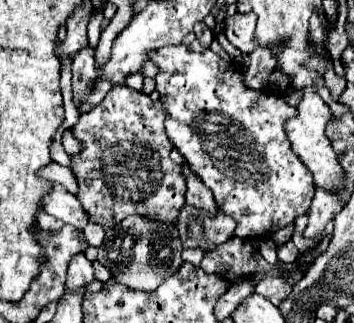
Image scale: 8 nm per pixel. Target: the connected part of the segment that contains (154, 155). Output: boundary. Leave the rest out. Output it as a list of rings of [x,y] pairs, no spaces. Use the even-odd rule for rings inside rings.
[[[125,84],[113,86],[107,96],[73,126],[83,142],[83,152],[73,158],[71,170],[79,180],[77,198],[91,222],[105,228],[117,226],[131,214],[143,214],[161,222],[175,222],[185,204],[185,178],[181,166],[169,158],[173,144],[163,126],[165,110],[145,92]]]

